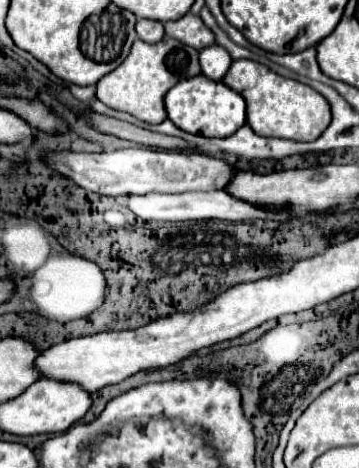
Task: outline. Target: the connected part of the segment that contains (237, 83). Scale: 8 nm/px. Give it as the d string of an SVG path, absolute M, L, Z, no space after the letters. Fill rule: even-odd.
M235 60L223 78L223 84L239 92L247 102L247 124L259 136L287 138L297 142L311 142L331 122L331 110L327 100L307 84L283 78L271 72L267 66L253 60ZM283 134L305 134L305 136L283 136Z

